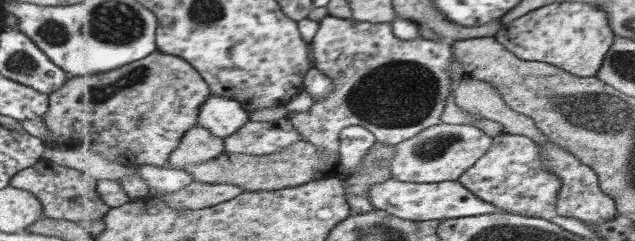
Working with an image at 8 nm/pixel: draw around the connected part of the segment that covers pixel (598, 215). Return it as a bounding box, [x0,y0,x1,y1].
[540,141,618,224]

